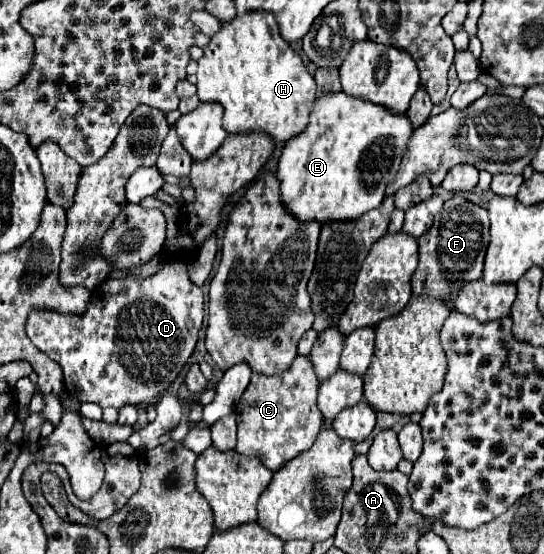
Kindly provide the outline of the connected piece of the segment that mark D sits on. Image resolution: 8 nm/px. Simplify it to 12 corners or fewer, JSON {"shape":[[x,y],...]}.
{"shape":[[185,261],[107,279],[27,335],[69,395],[151,403],[195,349]]}

